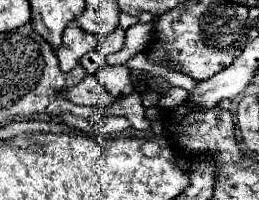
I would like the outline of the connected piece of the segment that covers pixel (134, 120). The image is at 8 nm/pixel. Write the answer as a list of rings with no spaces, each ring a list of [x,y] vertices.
[[[133,91],[127,97],[116,99],[113,101],[113,105],[105,107],[103,113],[105,115],[121,115],[121,117],[129,119],[133,129],[139,129],[139,131],[147,131],[153,125],[151,121],[145,119],[145,107],[143,107],[141,95],[137,91]]]

